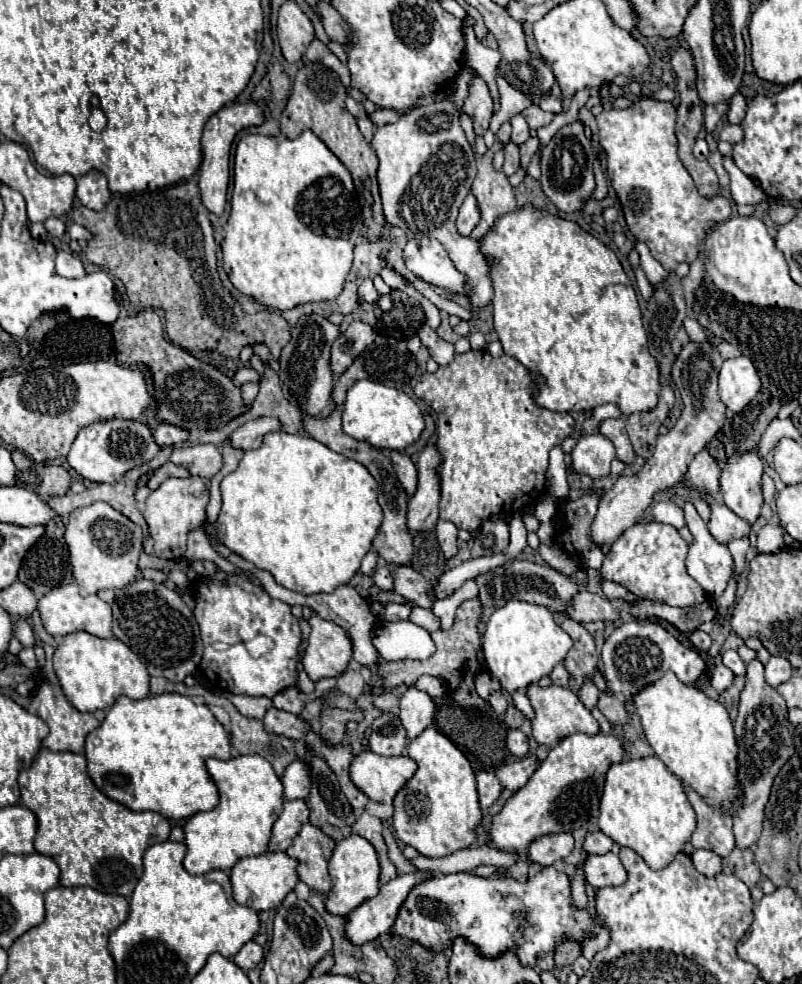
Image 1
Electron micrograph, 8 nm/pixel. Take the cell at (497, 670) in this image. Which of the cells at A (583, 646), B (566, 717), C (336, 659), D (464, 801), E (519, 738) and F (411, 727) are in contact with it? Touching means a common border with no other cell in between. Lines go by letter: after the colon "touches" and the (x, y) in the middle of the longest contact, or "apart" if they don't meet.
A: touches (568, 636)
B: touches (530, 684)
C: apart
D: apart
E: apart
F: apart

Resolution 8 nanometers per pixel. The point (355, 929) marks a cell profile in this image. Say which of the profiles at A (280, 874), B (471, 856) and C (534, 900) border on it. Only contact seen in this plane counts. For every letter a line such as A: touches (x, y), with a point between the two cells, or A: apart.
A: apart
B: touches (424, 871)
C: touches (405, 898)

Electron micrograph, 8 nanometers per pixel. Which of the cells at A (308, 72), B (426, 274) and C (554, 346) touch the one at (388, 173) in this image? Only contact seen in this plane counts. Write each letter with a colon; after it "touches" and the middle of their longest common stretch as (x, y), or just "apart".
A: touches (379, 188)
B: touches (448, 257)
C: touches (491, 283)

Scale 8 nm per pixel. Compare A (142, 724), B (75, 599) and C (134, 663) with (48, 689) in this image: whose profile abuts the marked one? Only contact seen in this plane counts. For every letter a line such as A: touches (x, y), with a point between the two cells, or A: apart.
A: touches (87, 734)
B: apart
C: touches (70, 702)

